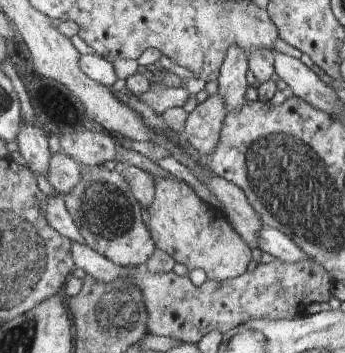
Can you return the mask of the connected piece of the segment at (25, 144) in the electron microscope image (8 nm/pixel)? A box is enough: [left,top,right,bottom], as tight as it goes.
[18,119,50,176]

